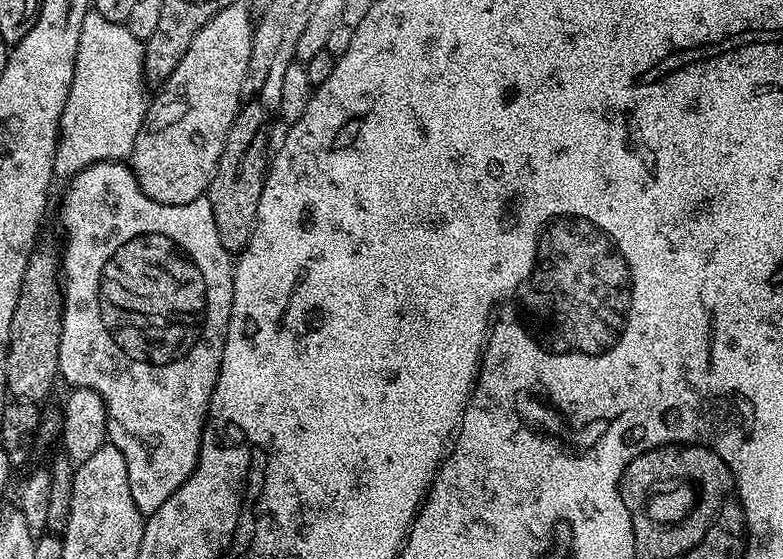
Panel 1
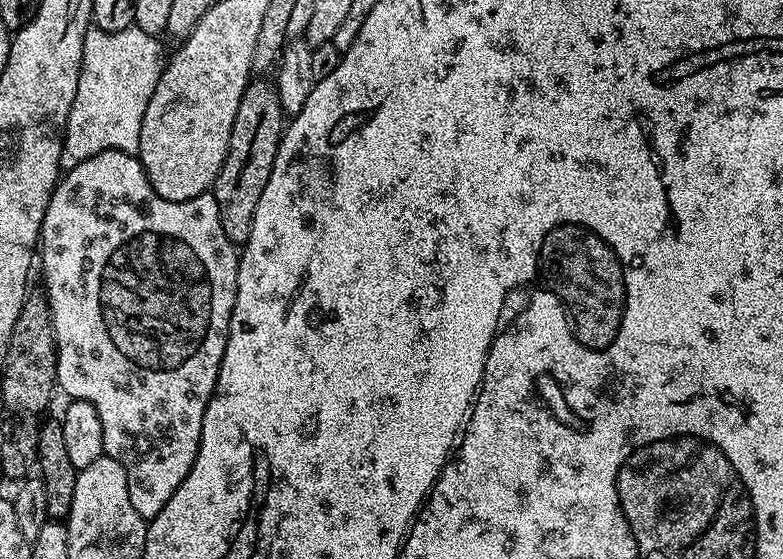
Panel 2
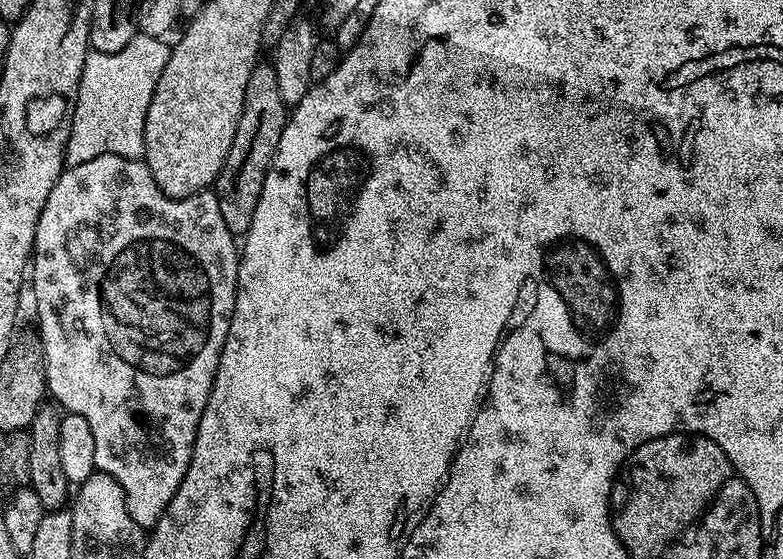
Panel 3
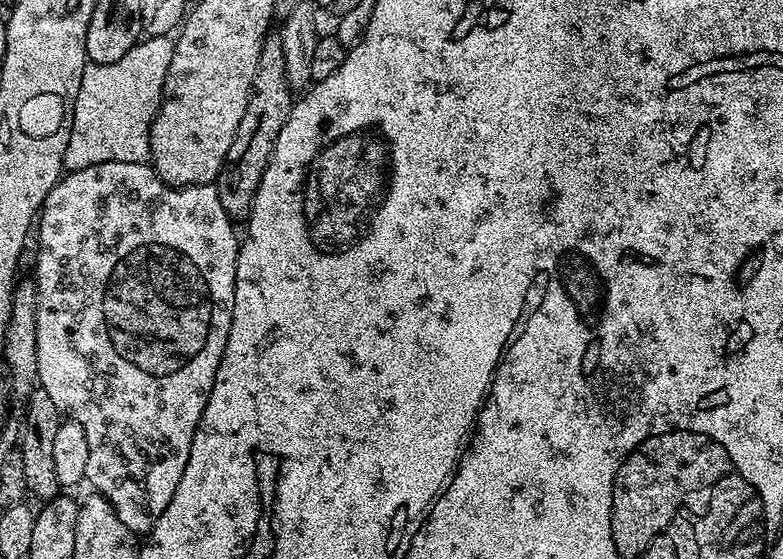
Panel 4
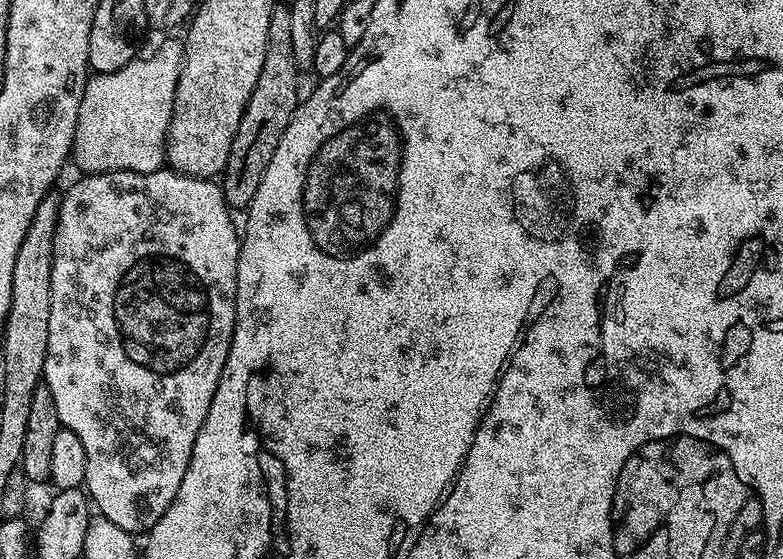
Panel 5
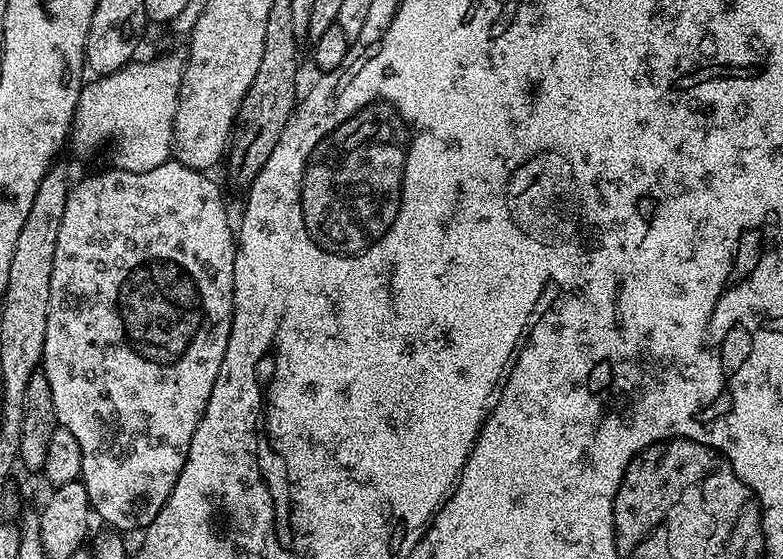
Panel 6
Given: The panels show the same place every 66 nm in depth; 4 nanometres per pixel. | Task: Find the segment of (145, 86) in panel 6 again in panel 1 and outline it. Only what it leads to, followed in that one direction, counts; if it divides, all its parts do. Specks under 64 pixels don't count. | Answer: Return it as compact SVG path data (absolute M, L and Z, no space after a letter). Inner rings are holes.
M89 18L80 30L76 69L72 85L68 87L66 106L60 119L60 139L56 142L56 157L53 173L57 177L71 178L91 164L120 162L131 157L132 147L144 126L146 115L146 96L140 79L145 79L144 57L145 45L134 34L130 34L127 23L109 18Z

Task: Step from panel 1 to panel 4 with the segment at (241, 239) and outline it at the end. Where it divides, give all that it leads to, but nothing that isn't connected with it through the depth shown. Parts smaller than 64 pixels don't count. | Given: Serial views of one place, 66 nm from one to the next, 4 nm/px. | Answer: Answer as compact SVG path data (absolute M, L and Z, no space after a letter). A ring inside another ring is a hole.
M269 34L264 37L260 65L254 74L252 93L246 102L246 114L242 114L242 122L238 122L234 142L230 142L230 150L220 175L214 181L218 202L222 202L222 210L226 210L229 220L244 222L251 214L258 186L266 174L266 166L278 142L278 134L282 134L282 126L286 126L286 118L292 112L293 103L294 96L285 77L282 42L279 35Z

